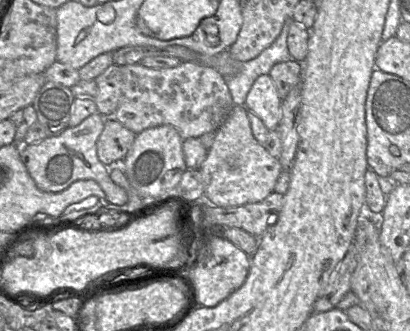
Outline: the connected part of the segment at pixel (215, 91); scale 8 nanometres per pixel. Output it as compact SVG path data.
M194 62L150 69L140 64L122 66L122 95L114 118L136 134L161 125L177 129L183 140L216 132L234 107L225 78L215 69Z

